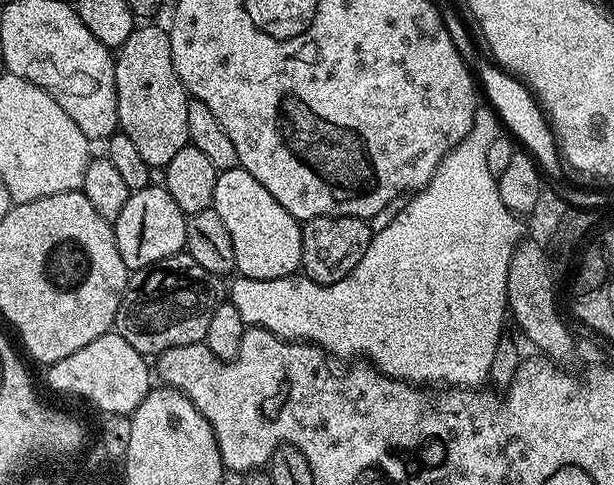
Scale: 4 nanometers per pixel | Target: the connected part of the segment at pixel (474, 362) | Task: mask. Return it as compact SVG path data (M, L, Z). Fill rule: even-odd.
M480 107L474 116L472 127L464 139L460 139L458 146L447 153L445 159L436 167L430 182L409 198L410 201L382 230L375 232L368 243L368 251L364 251L364 259L352 267L344 279L331 285L317 285L313 279L305 275L281 277L280 279L248 279L241 275L235 276L229 282L230 293L228 299L240 311L240 319L244 319L247 327L266 329L272 335L281 337L284 341L301 341L318 346L331 358L354 357L350 359L365 359L384 375L395 377L397 381L405 381L415 387L430 387L426 385L442 385L438 387L482 387L487 384L492 367L492 359L496 359L496 343L504 335L502 329L508 325L508 306L506 304L506 284L508 283L508 263L514 254L514 248L523 240L524 233L518 226L519 218L509 213L500 203L498 194L498 179L488 169L488 162L484 155L493 140L502 135L502 124L493 108Z

